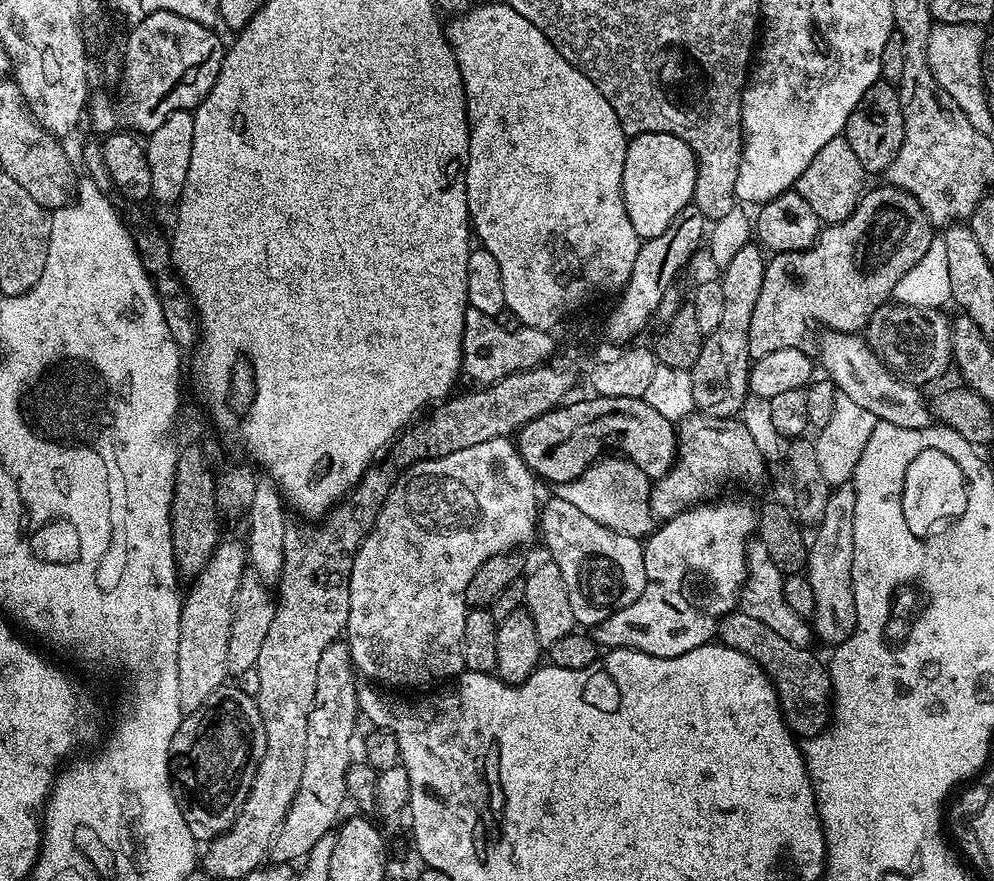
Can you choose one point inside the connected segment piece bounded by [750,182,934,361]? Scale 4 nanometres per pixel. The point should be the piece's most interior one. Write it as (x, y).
(850, 272)

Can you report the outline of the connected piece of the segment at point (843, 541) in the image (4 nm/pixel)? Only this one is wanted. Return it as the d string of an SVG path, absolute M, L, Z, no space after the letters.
M851 483L833 487L826 498L826 514L822 522L815 525L816 537L808 544L806 575L814 589L814 610L810 617L812 630L817 641L835 646L846 642L854 634L856 607L854 586L850 578L850 562L854 552L854 490Z

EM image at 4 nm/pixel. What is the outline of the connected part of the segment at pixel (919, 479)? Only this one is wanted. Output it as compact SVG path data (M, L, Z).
M920 448L920 452L904 464L904 472L900 472L900 492L896 492L899 516L908 535L924 547L959 527L960 520L968 516L968 500L972 500L972 476L968 476L964 464L960 464L956 456L948 456L944 448Z

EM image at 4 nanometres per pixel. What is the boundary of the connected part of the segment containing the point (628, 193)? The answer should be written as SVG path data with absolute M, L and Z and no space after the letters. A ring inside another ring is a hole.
M665 132L631 137L626 162L622 166L622 194L634 234L638 234L641 241L658 238L658 234L662 234L662 230L674 222L676 215L692 203L695 181L696 159L682 138Z

